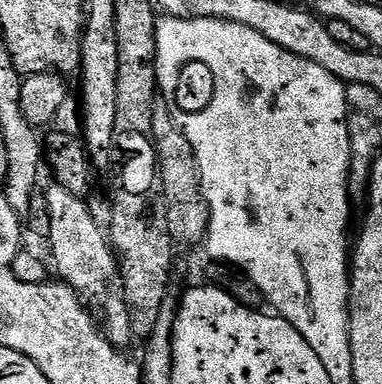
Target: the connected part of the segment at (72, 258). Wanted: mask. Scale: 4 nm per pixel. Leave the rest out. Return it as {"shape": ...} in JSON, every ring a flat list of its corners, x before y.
{"shape":[[48,185,45,206,49,212,50,234,47,241,51,246,50,260,54,272,56,269,59,272,58,280,66,283,92,314,98,315,101,332,107,342,116,347,127,347,123,345,133,341,131,320,119,279,119,262,115,259,115,250,111,248,108,234,104,226,103,229,99,226,98,219,91,214,84,198,65,191,65,187,60,185]]}

